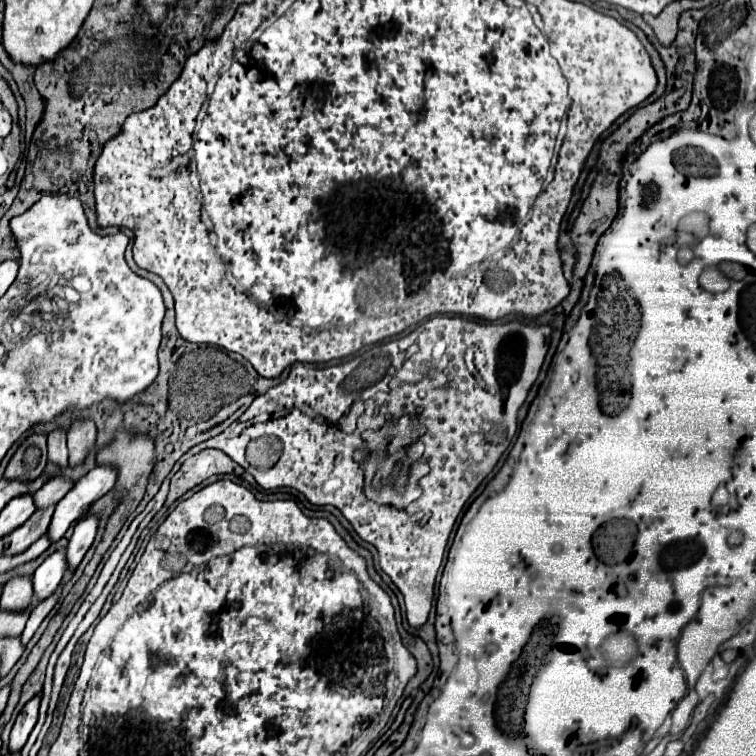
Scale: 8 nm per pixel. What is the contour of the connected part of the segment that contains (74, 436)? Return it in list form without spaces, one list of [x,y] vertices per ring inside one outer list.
[[[73,421],[71,431],[67,433],[67,447],[69,447],[69,467],[83,465],[89,451],[95,447],[97,431],[93,421]]]

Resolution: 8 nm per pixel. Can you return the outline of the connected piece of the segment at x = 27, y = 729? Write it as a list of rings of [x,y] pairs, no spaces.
[[[37,695],[35,699],[31,699],[21,713],[15,719],[13,731],[11,731],[11,739],[9,739],[9,753],[19,753],[23,749],[23,745],[27,743],[29,733],[33,731],[35,723],[37,723],[37,713],[39,713],[39,699],[41,695]]]

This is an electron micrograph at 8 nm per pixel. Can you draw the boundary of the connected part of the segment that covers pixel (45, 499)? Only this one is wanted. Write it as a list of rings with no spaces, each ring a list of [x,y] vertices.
[[[55,477],[51,481],[47,481],[37,493],[33,493],[33,501],[37,505],[37,509],[47,509],[59,503],[61,497],[65,497],[65,493],[71,489],[71,481]]]

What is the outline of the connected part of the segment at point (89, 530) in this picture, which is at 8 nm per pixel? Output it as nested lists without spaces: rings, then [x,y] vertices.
[[[87,515],[87,517],[83,517],[83,519],[75,525],[73,537],[69,539],[69,545],[65,547],[67,571],[77,569],[77,565],[79,565],[81,559],[83,559],[83,555],[85,555],[87,549],[91,547],[93,539],[95,539],[95,533],[97,533],[97,523],[99,523],[97,517]]]

